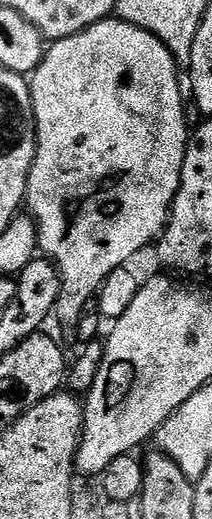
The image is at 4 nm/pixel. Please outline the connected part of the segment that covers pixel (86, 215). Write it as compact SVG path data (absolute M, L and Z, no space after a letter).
M118 17L104 19L102 23L91 25L86 31L66 39L58 39L45 52L45 58L31 75L33 93L33 120L37 123L37 152L29 170L29 180L25 190L25 203L33 224L37 226L37 245L40 254L54 264L61 276L61 288L55 308L55 319L69 329L76 328L81 316L86 314L88 305L96 296L99 277L110 275L115 269L126 266L149 242L160 236L169 221L173 198L181 184L185 150L189 147L191 127L185 124L185 99L181 96L183 79L177 76L179 66L173 55L159 37L135 24L125 23Z

